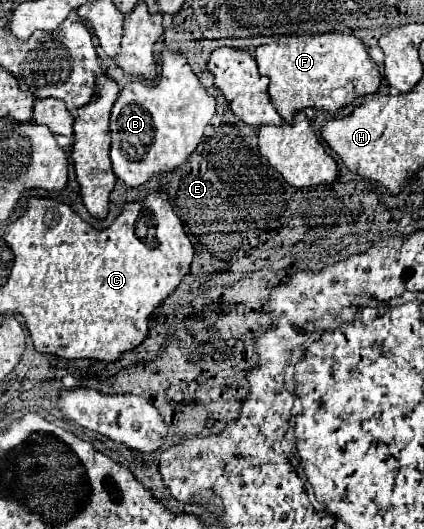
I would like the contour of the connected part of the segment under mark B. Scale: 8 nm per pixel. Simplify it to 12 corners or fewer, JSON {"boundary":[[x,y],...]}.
{"boundary":[[185,55],[125,85],[113,173],[131,189],[185,165],[215,99]]}

